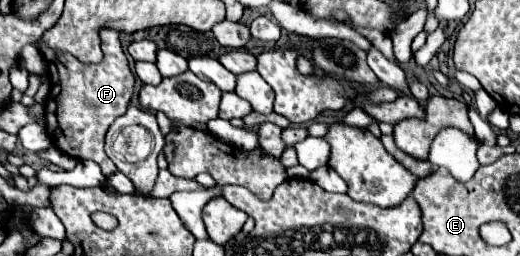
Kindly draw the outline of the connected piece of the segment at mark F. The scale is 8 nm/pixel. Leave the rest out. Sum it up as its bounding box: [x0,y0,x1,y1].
[45,27,135,177]

